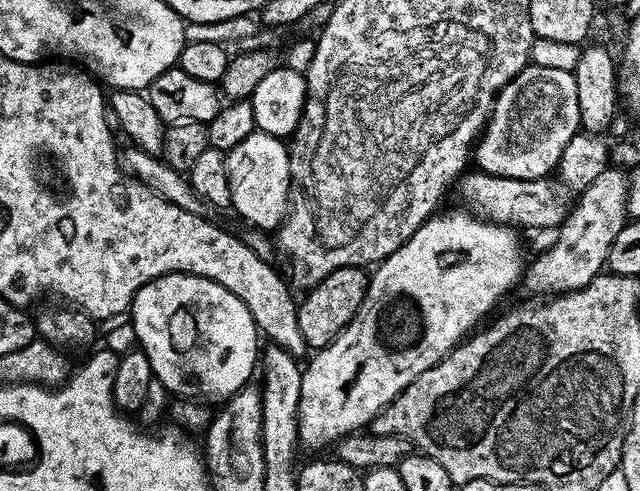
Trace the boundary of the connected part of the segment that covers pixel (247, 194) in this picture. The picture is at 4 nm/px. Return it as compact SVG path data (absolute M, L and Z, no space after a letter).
M259 130L239 142L226 153L230 178L231 211L249 220L256 230L279 229L288 215L292 190L292 171L285 141Z

